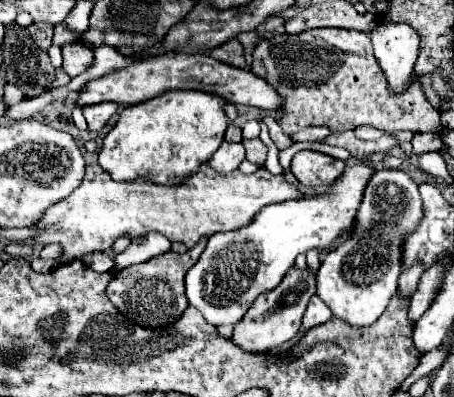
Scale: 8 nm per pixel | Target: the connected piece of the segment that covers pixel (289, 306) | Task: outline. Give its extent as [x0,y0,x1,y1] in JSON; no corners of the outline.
[234,266,316,352]

